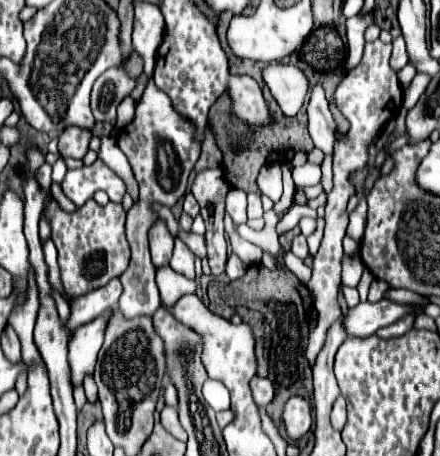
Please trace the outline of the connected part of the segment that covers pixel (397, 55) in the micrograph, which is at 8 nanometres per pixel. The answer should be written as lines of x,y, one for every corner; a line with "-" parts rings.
396,37
392,41
394,45
394,51
392,51
392,59
390,59
390,65
394,71
400,71
406,63
408,63
408,51
406,51
406,43
404,43
404,37

